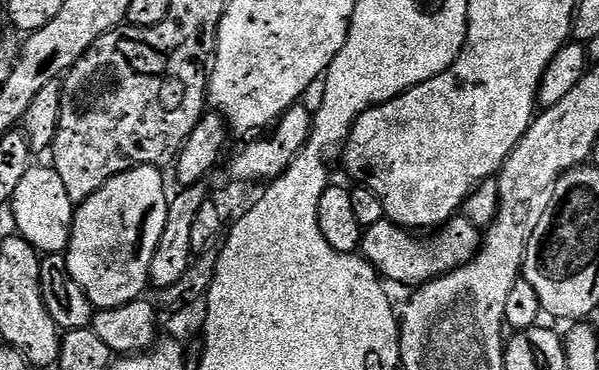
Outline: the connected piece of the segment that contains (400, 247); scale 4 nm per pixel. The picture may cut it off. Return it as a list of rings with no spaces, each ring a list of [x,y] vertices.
[[[462,214],[452,217],[446,224],[435,229],[433,240],[419,240],[407,228],[401,228],[393,220],[383,219],[374,222],[374,226],[364,229],[364,239],[360,241],[359,251],[365,260],[380,273],[385,281],[405,284],[408,290],[415,290],[421,284],[427,284],[436,276],[461,268],[473,259],[482,243],[482,232]]]

